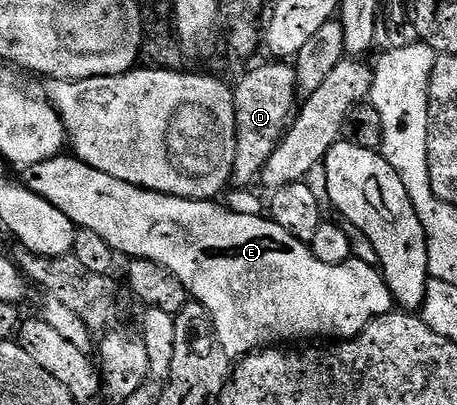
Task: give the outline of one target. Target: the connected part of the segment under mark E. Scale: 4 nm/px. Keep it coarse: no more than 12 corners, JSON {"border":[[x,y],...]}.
{"border":[[74,155],[21,184],[161,263],[242,359],[350,339],[393,302],[251,213],[113,179]]}

